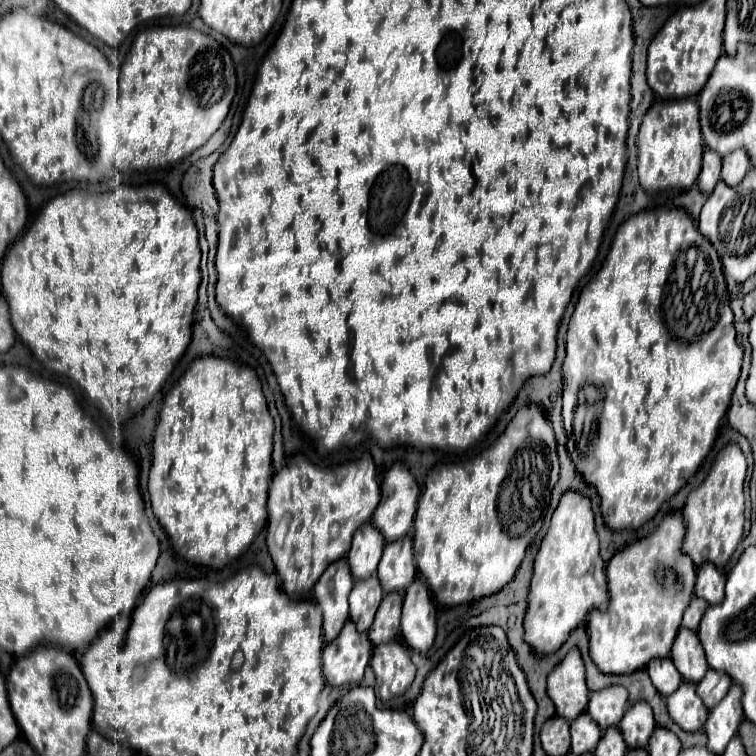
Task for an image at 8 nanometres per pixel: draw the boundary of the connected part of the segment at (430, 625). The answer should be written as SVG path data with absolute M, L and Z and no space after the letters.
M416 579L404 595L402 605L402 637L414 651L426 653L436 637L436 607L432 603L428 585Z

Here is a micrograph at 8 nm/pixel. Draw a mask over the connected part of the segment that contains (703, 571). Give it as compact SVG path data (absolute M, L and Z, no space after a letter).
M704 563L704 567L700 567L696 573L694 595L704 599L708 605L718 605L724 599L724 585L726 585L724 573L712 567L710 563Z

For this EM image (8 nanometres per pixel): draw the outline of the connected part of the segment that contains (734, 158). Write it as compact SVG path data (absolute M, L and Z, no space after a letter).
M734 151L732 155L722 159L722 181L728 187L736 187L744 179L748 169L748 155L744 155L744 151Z

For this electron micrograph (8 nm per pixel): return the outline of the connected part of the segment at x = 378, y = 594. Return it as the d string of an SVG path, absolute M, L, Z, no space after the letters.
M374 575L354 583L352 593L348 597L350 619L356 623L356 627L362 633L366 633L370 629L382 597L384 597L384 593L380 591L380 583L376 583Z

